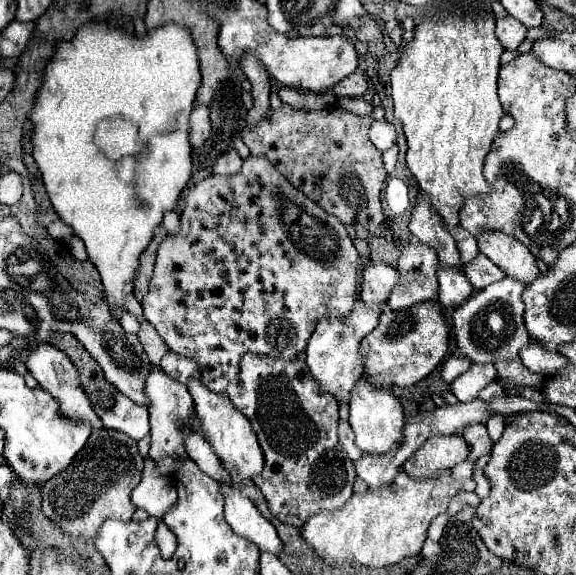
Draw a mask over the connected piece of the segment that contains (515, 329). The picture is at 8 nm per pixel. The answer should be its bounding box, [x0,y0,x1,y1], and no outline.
[451,277,529,363]

